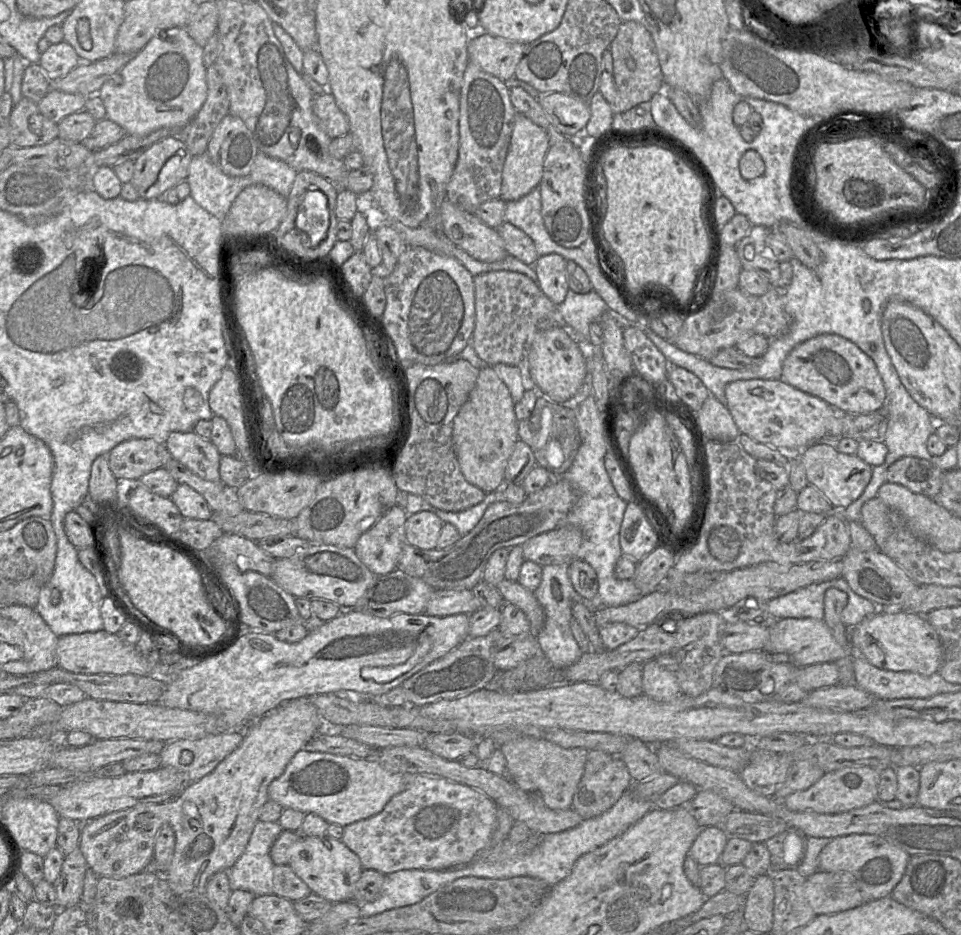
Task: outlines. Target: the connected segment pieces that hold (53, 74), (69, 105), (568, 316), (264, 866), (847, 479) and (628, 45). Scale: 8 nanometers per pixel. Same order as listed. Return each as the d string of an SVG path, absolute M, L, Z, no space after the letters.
M66 42L51 44L48 50L42 53L39 62L51 82L64 78L81 64L90 63L83 62L75 49Z
M50 89L37 106L45 117L58 124L64 117L84 110L88 98L81 94Z
M569 289L564 301L557 308L565 323L578 333L578 346L587 357L586 338L589 338L589 325L598 322L608 311L606 303L593 290L586 294L578 294Z
M278 821L256 822L244 852L229 870L231 891L247 890L255 897L273 894L275 864L270 849L282 831Z
M816 442L800 452L801 462L810 485L819 490L835 510L842 510L863 493L872 477L872 467L856 454L844 454L833 442Z
M635 21L622 22L608 50L613 60L613 79L617 89L613 114L625 112L634 106L650 102L662 90L664 79L656 47L649 31Z

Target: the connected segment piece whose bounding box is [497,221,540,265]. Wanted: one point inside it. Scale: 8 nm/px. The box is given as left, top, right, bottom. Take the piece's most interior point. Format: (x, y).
(518, 244)

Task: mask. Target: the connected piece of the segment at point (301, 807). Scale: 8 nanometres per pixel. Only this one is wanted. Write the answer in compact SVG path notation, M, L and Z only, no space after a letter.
M307 747L299 750L290 760L284 772L276 779L274 779L268 786L268 798L279 803L283 808L292 808L303 813L315 813L326 820L329 824L338 824L345 827L356 821L367 819L380 813L390 799L396 794L405 789L405 775L401 773L393 773L384 769L374 758L355 758L344 755L336 755L325 752L311 751Z

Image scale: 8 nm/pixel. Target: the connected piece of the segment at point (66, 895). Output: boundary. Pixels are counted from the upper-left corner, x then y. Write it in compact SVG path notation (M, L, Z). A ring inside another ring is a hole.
M79 847L64 856L59 877L53 884L60 909L81 904L87 868L87 861Z

